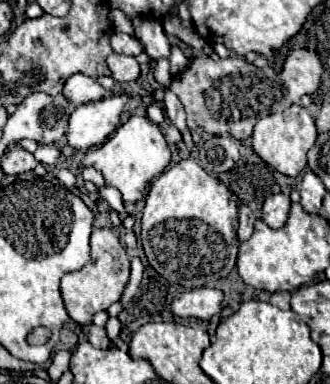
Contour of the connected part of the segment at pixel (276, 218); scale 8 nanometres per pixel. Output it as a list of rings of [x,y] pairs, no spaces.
[[[271,194],[265,198],[263,202],[263,220],[271,226],[271,228],[281,228],[287,222],[289,216],[289,206],[291,200],[285,194]]]

